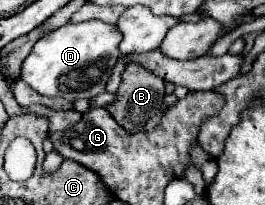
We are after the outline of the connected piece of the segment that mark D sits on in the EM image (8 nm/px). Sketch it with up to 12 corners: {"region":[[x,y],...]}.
{"region":[[67,23],[35,43],[21,81],[91,99],[119,59],[119,31]]}

